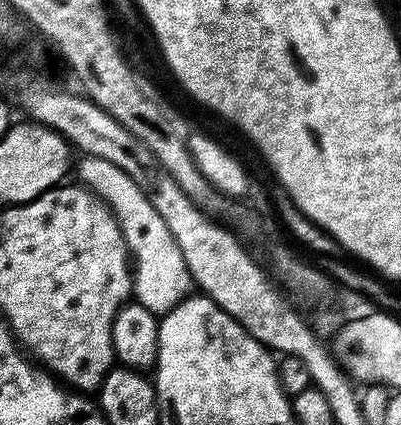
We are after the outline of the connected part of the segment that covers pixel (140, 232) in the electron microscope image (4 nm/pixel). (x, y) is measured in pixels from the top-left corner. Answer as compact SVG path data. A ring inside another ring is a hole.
M85 156L76 163L75 174L76 170L81 177L78 178L80 185L104 200L121 225L125 244L129 247L131 262L135 267L136 302L151 313L160 316L175 308L184 298L190 297L195 283L183 260L183 252L179 252L179 244L175 244L175 236L171 236L171 228L163 224L163 216L155 212L155 207L151 205L151 200L147 200L141 186L135 184L135 180L131 180L131 176L123 172L123 168L115 168L111 160Z

